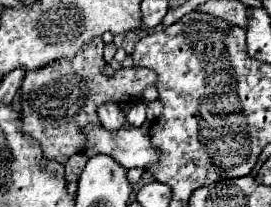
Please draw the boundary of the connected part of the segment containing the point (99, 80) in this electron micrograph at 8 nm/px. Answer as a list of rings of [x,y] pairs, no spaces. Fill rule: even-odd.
[[[94,37],[86,41],[72,59],[56,59],[46,67],[26,73],[26,79],[22,83],[22,127],[42,145],[46,159],[66,163],[72,155],[82,151],[82,127],[88,121],[98,119],[96,109],[98,105],[102,105],[102,101],[114,99],[120,103],[122,99],[136,99],[142,95],[146,85],[154,85],[154,73],[150,73],[150,69],[118,69],[114,77],[108,79],[106,75],[102,75],[102,67],[104,59],[100,37]]]

